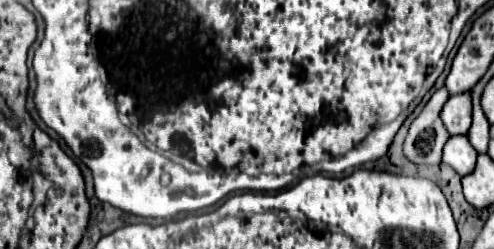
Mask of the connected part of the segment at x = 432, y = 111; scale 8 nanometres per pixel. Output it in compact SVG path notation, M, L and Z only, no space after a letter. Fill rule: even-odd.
M440 88L426 102L422 112L410 124L404 140L404 156L414 164L440 164L442 148L450 138L440 122L440 110L448 100L448 90Z

